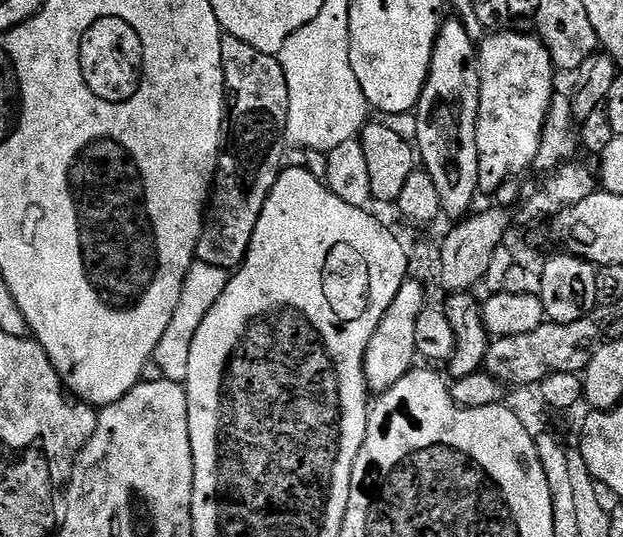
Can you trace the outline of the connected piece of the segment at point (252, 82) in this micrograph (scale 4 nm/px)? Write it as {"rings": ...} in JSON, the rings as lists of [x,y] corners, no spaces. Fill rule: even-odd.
{"rings":[[[224,33],[221,40],[221,64],[227,89],[221,153],[195,257],[205,264],[213,264],[213,268],[231,272],[245,260],[253,240],[253,228],[261,220],[261,208],[265,208],[265,200],[285,166],[283,146],[287,137],[289,84],[285,84],[285,72],[276,55],[260,52],[253,44],[245,44],[245,40],[237,40],[232,34]]]}

